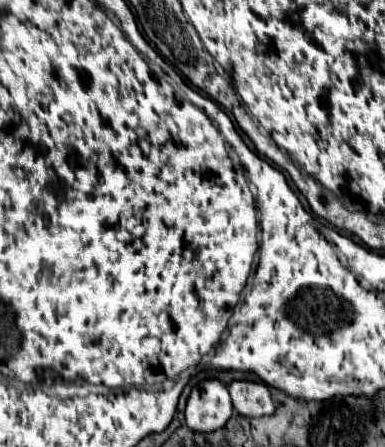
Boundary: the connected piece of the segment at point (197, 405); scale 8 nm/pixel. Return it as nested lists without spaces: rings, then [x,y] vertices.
[[[204,379],[190,391],[186,403],[186,425],[192,431],[214,431],[226,425],[234,407],[228,393],[228,387],[216,379]]]

